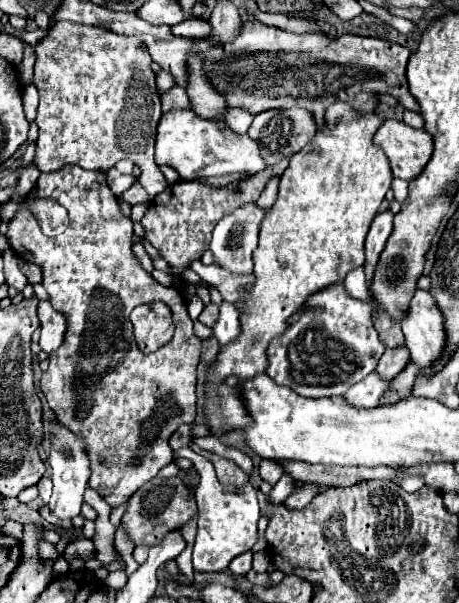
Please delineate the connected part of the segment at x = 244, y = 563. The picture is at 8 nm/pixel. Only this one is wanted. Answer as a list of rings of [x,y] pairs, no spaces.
[[[247,551],[247,553],[243,553],[243,555],[239,555],[239,557],[235,557],[231,563],[229,563],[229,571],[231,573],[235,573],[235,575],[245,575],[245,573],[249,573],[251,571],[251,551]]]

